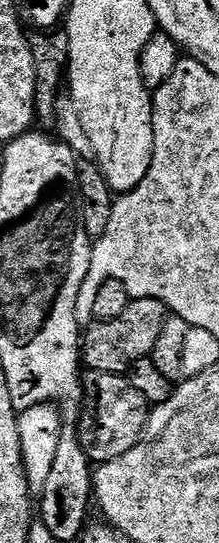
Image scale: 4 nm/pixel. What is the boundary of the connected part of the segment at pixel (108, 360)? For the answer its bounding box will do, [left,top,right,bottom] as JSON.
[81,298,169,375]

